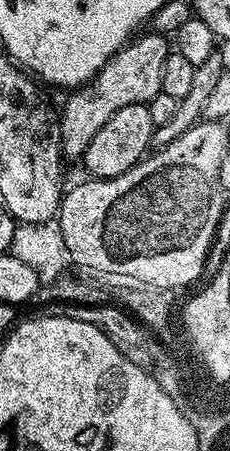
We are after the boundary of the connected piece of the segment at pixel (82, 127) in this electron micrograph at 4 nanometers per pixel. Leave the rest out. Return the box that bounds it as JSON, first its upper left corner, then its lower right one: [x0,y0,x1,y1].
[60,32,170,158]

